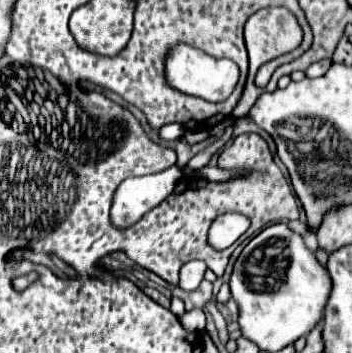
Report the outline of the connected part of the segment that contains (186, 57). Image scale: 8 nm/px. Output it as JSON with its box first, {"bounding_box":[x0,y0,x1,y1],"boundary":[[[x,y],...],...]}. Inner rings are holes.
{"bounding_box":[165,44,239,102],"boundary":[[[177,44],[177,46],[171,46],[167,50],[165,80],[177,92],[197,96],[197,98],[205,98],[207,102],[221,102],[233,92],[233,88],[239,80],[239,68],[237,68],[237,64],[233,64],[229,60],[217,60],[217,58],[205,54],[203,50],[189,46],[189,44]],[[201,58],[205,58],[203,64],[201,64]]]}

